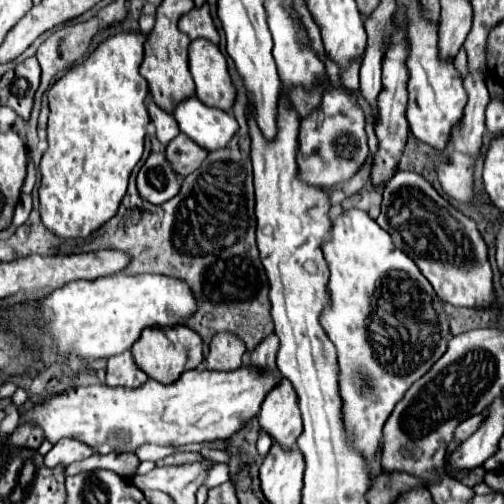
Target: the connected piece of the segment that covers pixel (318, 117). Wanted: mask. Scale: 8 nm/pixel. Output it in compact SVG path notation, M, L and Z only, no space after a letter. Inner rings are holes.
M337 88L327 90L323 94L321 106L301 120L299 152L297 152L299 180L315 188L329 188L337 182L351 178L361 168L367 154L369 148L365 136L363 110L355 102L355 98L345 94L343 90Z

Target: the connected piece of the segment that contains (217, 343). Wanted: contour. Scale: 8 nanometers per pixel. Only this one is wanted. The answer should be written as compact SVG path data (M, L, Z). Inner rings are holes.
M219 332L209 344L209 354L205 358L205 368L207 370L217 370L217 372L231 372L243 366L243 342L233 336Z

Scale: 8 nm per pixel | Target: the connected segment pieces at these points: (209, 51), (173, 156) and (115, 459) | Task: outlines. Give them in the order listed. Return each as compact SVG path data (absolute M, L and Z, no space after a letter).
M197 38L189 44L189 70L195 80L195 96L213 108L229 110L235 88L227 72L227 60L219 46Z
M185 134L175 136L165 150L167 160L181 176L189 176L191 172L195 172L201 166L201 162L207 158L207 154L209 154L207 150L203 150L197 142L191 142Z
M95 454L87 460L81 462L73 462L65 468L67 476L75 476L79 472L89 472L89 470L97 470L97 468L107 468L113 470L121 476L133 476L135 470L139 466L139 458L135 454Z

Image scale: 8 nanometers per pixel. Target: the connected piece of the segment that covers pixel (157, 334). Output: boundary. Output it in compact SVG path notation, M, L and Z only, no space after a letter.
M183 324L155 326L155 328L143 330L143 334L139 336L139 342L135 342L131 352L133 352L137 366L143 372L147 372L149 378L163 382L163 384L171 384L185 370L193 370L203 362L203 340L199 338L197 332L193 332L191 328L187 328Z

